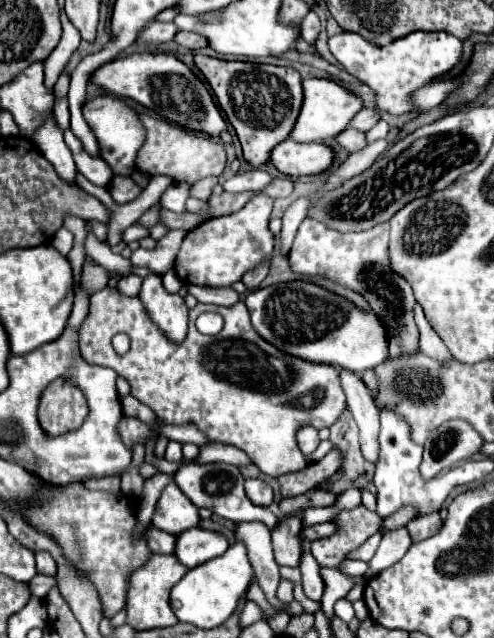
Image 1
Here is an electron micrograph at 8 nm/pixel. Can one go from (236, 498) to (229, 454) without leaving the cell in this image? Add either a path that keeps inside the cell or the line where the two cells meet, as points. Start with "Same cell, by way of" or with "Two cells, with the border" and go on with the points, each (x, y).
Two cells, with the border (194, 462), (198, 464), (202, 463), (203, 465), (211, 464), (212, 462), (221, 462), (237, 466), (240, 469)

